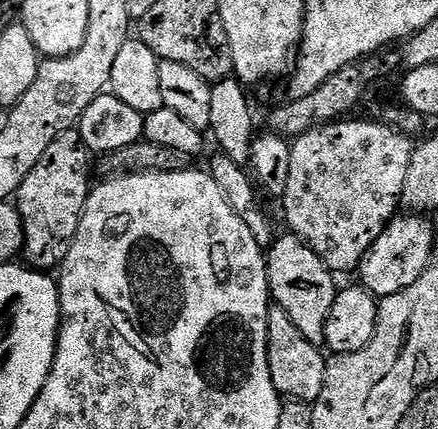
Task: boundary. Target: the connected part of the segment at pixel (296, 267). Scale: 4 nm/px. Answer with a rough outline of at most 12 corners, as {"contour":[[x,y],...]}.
{"contour":[[294,233],[266,250],[274,304],[322,346],[336,274]]}

